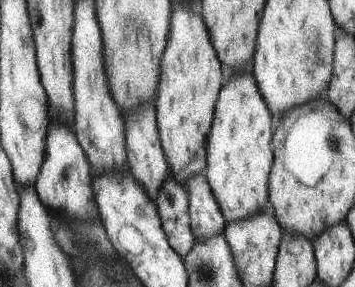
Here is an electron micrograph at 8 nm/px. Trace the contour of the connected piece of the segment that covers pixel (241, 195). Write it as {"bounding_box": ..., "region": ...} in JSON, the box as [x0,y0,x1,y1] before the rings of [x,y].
{"bounding_box":[203,69,274,222],"region":[[[249,69],[226,73],[206,138],[203,173],[225,222],[244,219],[268,207],[267,181],[274,160],[271,132],[272,115]]]}

